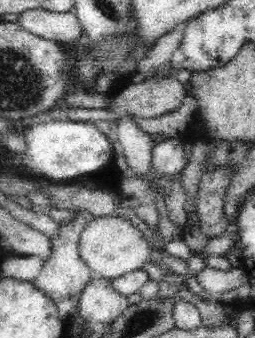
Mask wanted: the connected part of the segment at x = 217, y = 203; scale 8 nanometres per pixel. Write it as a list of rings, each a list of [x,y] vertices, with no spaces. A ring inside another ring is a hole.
[[[205,170],[200,191],[198,193],[197,212],[201,229],[209,238],[221,237],[227,231],[225,216],[223,215],[224,191],[231,178],[229,170]]]

